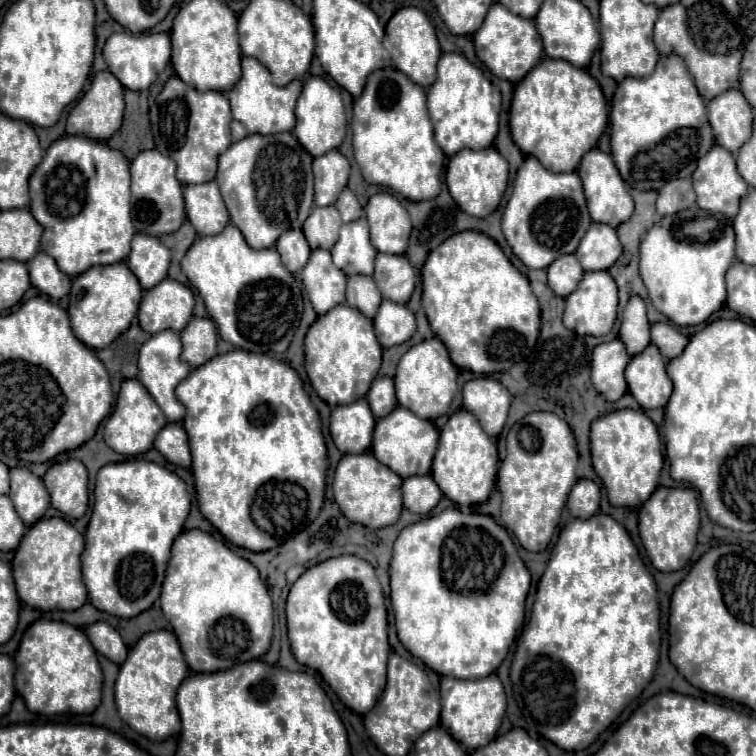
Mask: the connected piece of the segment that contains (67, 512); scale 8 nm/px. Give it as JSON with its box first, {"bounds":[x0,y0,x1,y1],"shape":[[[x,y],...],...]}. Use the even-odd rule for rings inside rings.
{"bounds":[43,459,89,519],"shape":[[[69,459],[55,463],[43,477],[51,495],[51,505],[67,519],[79,519],[89,507],[87,469],[81,461]]]}

